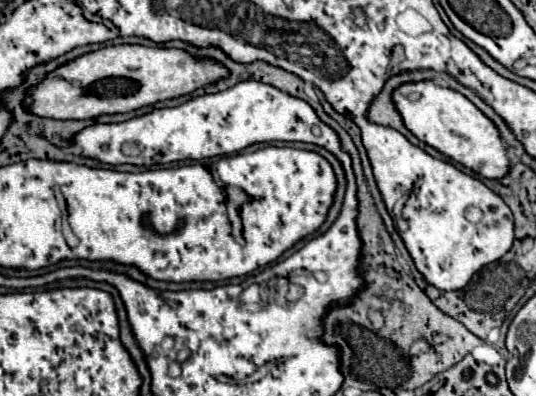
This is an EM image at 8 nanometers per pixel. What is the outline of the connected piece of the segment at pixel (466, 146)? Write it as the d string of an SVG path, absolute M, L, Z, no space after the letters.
M432 80L406 82L392 92L392 102L398 108L404 126L424 144L484 178L502 178L508 172L510 160L506 158L506 146L502 144L496 126L460 92L436 86Z

